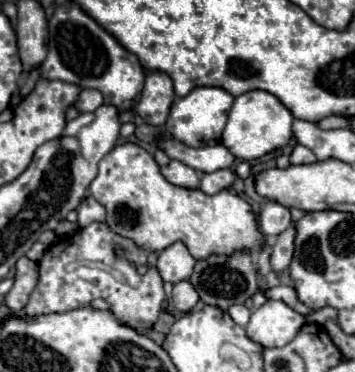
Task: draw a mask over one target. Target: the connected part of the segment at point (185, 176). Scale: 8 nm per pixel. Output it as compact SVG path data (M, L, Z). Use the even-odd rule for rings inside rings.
M170 160L168 166L160 168L160 172L174 186L184 186L184 188L198 188L200 186L200 178L198 178L196 170L188 168L186 164L180 164L178 160Z

